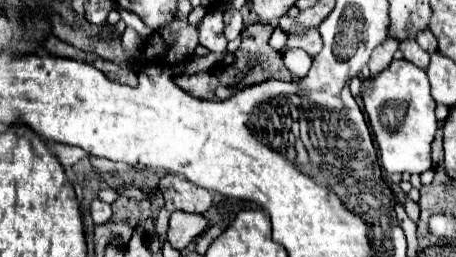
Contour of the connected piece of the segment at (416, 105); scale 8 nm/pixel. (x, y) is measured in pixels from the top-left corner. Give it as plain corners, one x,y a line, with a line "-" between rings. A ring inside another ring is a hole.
392,61
384,71
370,75
370,89
362,93
370,127
380,147
380,161
388,173
422,173
432,167
430,145
438,127
434,117
434,99
426,71
414,63

